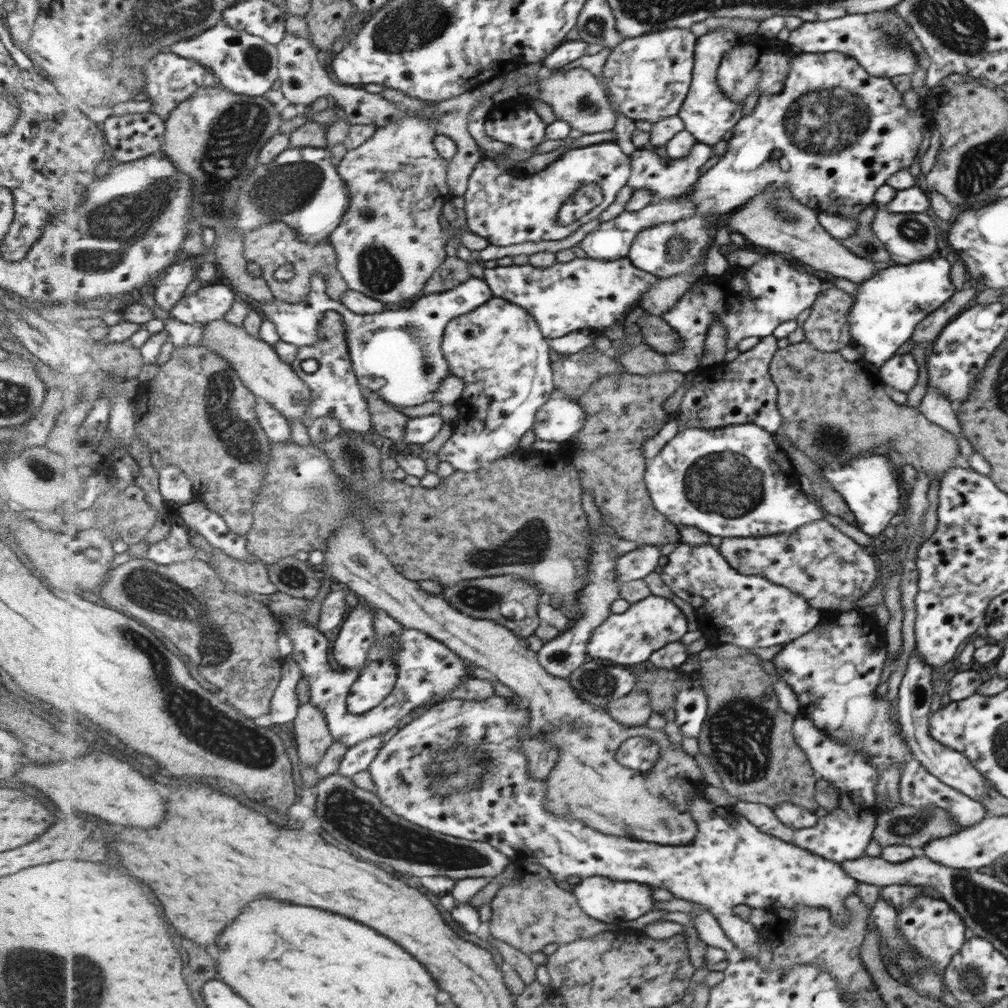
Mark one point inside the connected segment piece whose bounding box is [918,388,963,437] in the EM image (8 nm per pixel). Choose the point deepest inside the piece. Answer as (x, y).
(940, 412)

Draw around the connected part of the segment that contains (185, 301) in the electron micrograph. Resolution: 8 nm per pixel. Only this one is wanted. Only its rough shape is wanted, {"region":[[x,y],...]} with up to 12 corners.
{"region":[[204,283],[169,313],[185,324],[225,319],[240,298]]}

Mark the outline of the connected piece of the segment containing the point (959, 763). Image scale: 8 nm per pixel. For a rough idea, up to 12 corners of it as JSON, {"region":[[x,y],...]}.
{"region":[[908,654],[896,720],[933,776],[973,800],[991,781],[964,753],[927,736],[931,668]]}

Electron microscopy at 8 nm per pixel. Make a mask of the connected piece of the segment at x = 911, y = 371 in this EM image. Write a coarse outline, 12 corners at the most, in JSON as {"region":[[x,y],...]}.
{"region":[[892,356],[878,371],[885,387],[908,393],[917,382],[916,358]]}

